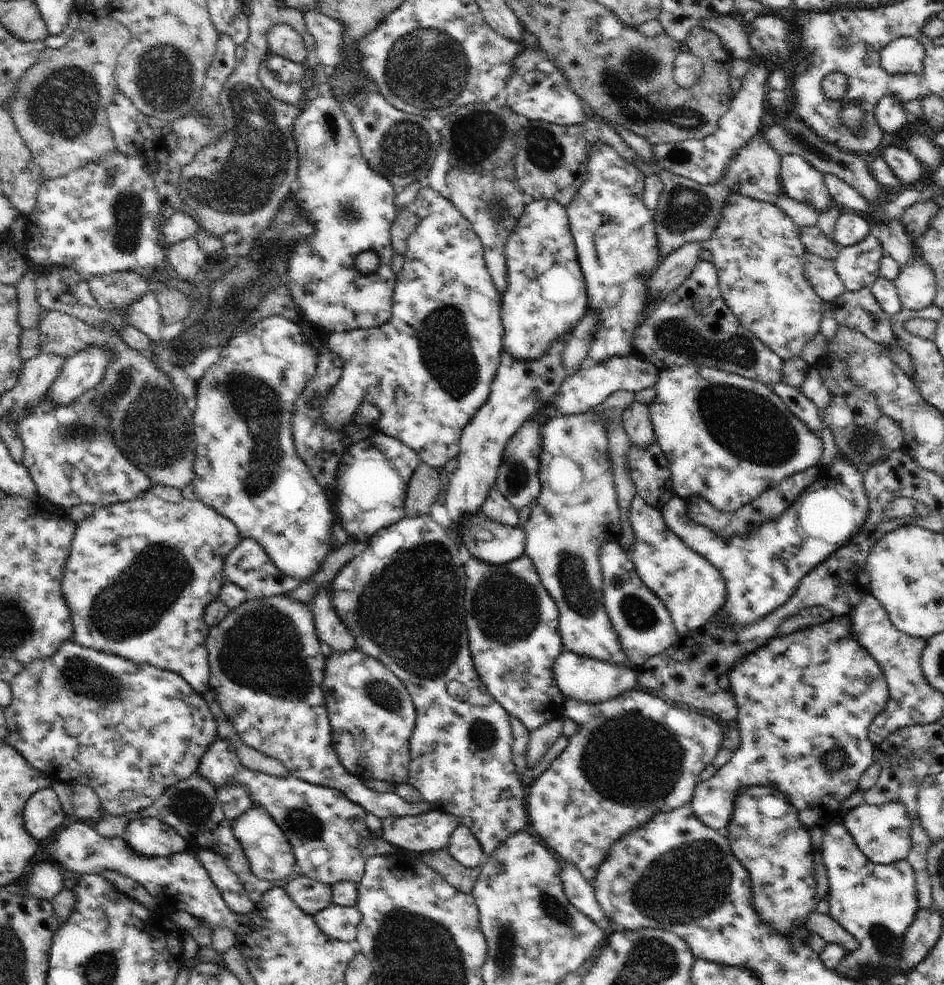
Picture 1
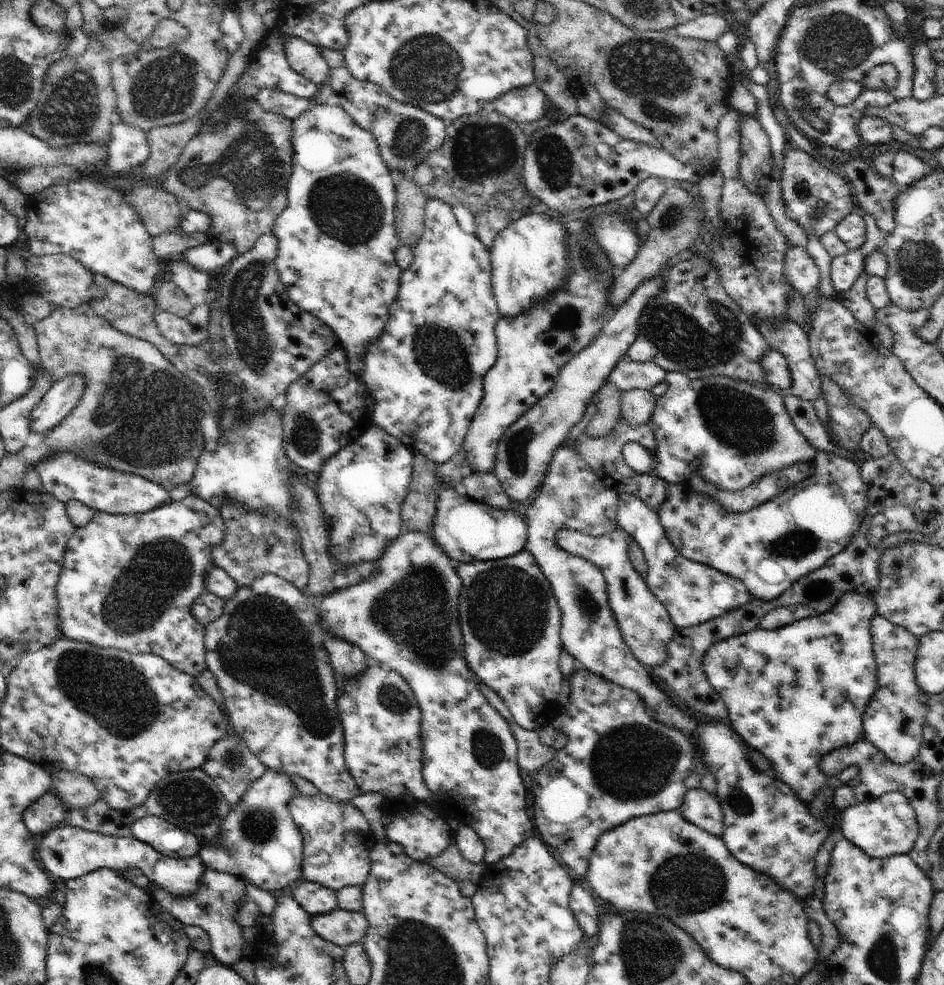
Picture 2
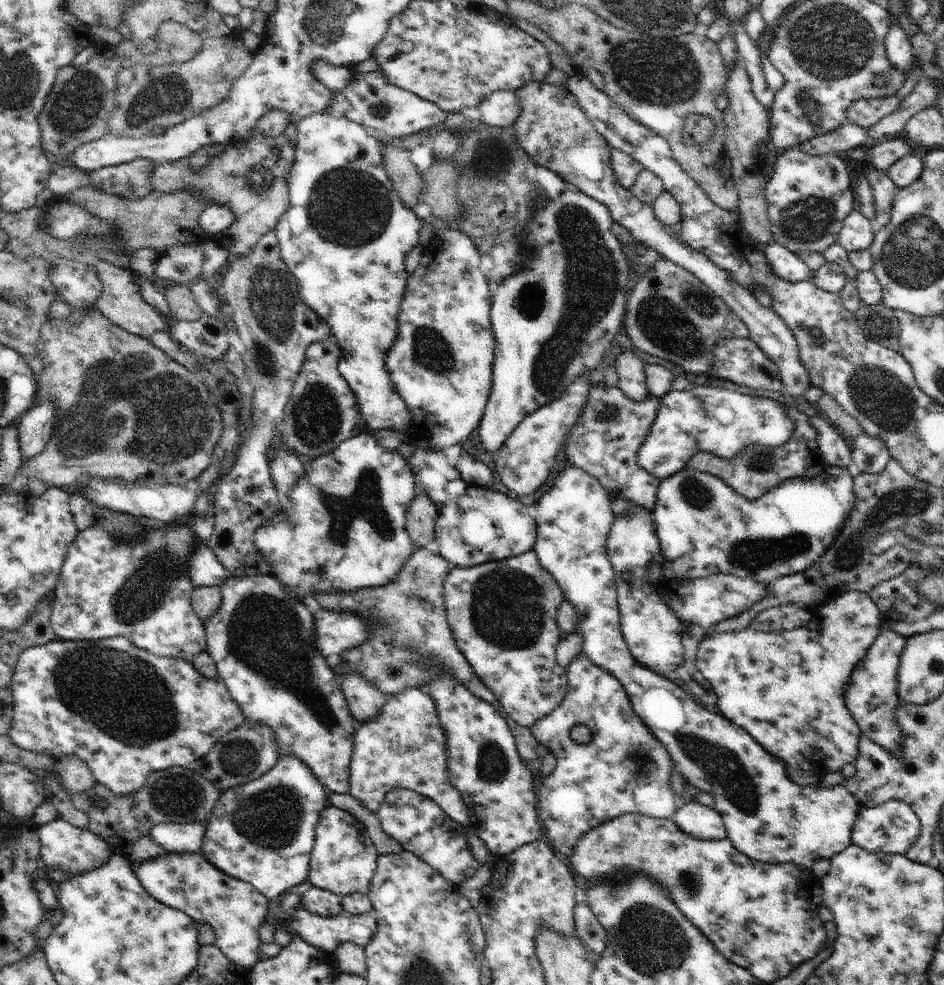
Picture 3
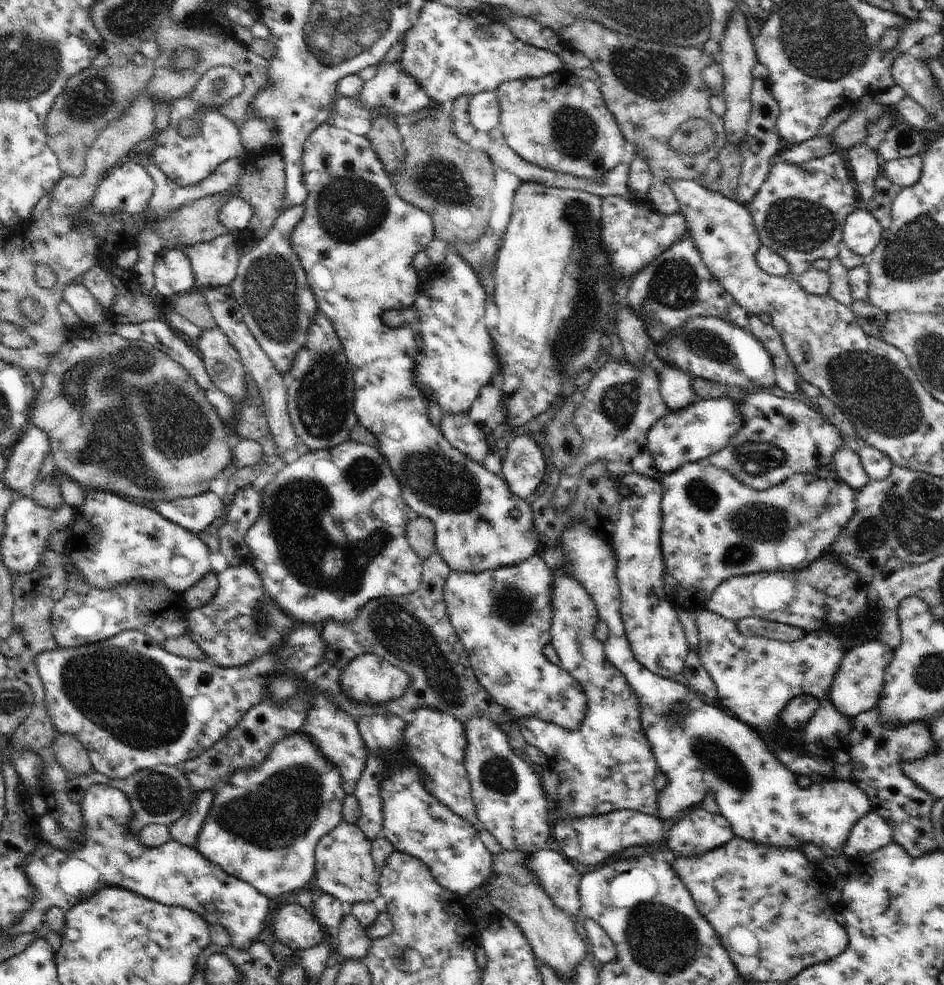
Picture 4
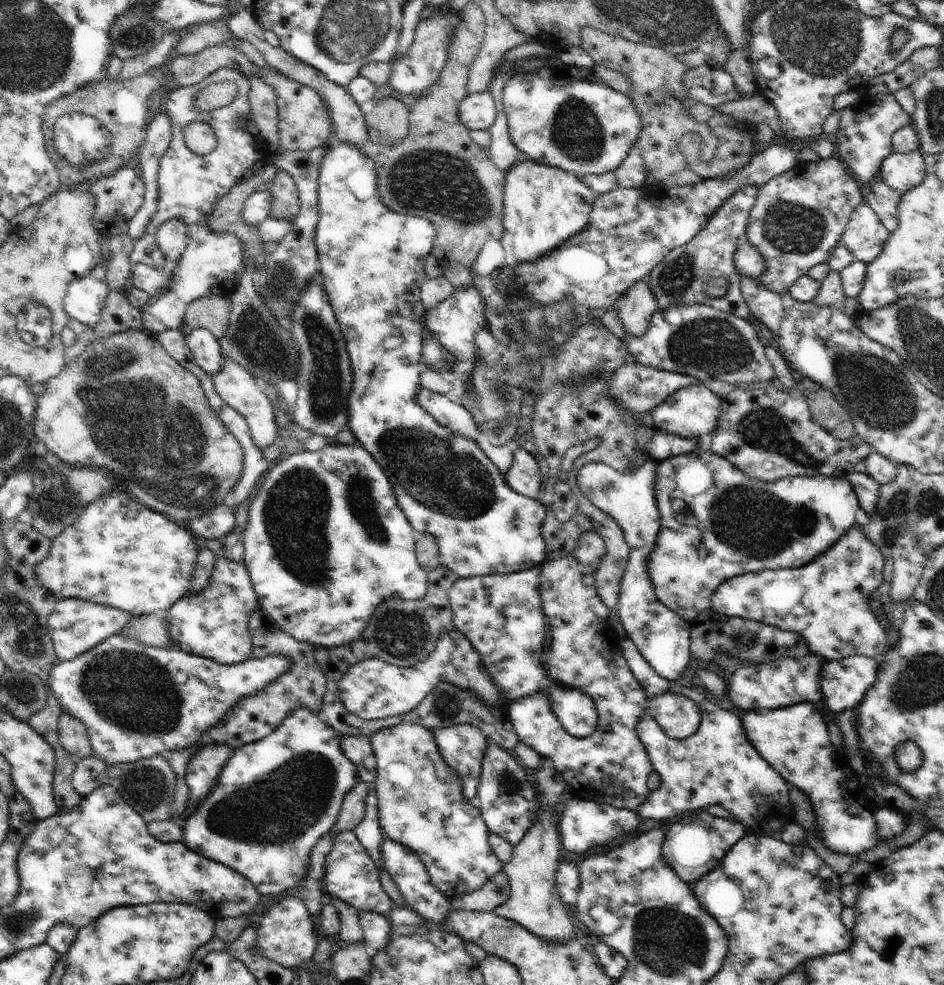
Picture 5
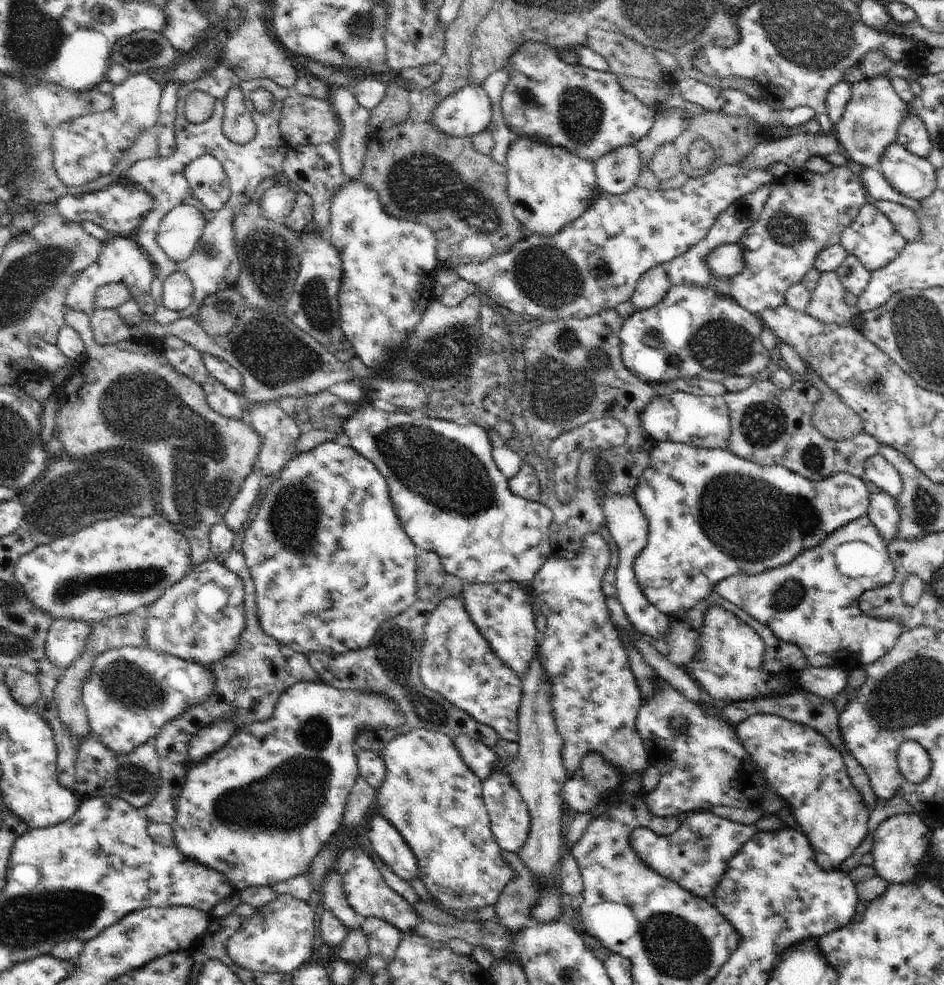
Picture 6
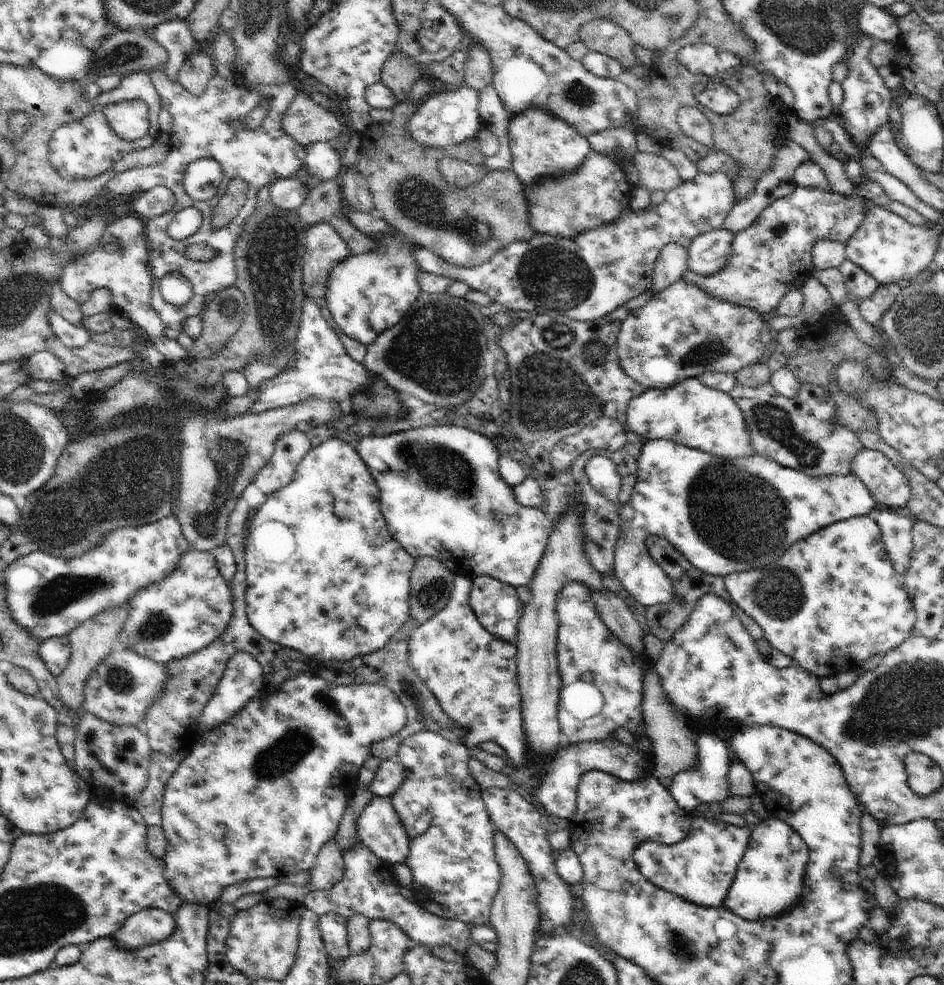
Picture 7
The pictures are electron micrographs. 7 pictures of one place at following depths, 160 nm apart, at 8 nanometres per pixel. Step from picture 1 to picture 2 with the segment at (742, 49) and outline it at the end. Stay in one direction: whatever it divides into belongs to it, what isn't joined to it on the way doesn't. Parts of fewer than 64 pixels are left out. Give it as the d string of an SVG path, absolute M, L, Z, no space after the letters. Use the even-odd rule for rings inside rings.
M706 14L686 23L678 23L672 28L682 38L696 38L716 42L720 36L730 31L730 24L723 16Z

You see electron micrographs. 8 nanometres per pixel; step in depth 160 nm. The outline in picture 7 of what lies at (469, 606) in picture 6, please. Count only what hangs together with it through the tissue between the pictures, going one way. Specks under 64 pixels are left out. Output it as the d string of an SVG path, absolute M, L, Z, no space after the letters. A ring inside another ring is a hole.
M490 576L476 577L468 604L488 633L517 646L518 626L520 618L524 616L525 604L512 586Z

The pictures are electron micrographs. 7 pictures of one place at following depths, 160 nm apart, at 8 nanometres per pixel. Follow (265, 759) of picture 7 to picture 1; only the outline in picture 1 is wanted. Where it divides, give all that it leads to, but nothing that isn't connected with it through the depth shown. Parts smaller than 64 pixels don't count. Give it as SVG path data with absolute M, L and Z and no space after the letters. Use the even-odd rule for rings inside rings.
M253 804L252 808L248 812L244 812L242 816L238 816L231 826L234 830L234 836L238 838L238 842L244 850L244 855L250 864L252 873L256 874L258 878L273 883L284 880L286 876L296 872L296 860L288 838L276 826L272 816L266 814L260 806L254 806Z

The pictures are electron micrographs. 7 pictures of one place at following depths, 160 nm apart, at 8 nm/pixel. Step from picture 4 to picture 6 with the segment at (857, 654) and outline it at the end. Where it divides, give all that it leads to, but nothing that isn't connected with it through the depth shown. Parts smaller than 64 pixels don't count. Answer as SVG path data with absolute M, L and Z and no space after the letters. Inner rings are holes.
M808 666L800 674L800 688L817 694L818 697L835 700L839 692L848 688L848 673L834 667L814 668Z

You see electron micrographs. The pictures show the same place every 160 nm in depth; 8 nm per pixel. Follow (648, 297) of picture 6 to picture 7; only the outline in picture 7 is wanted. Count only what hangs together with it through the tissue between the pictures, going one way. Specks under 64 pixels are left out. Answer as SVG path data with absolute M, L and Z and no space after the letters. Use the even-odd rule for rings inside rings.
M678 244L664 246L652 272L652 286L649 290L653 296L660 294L662 290L666 290L668 286L681 280L682 274L686 274L688 269L687 260L688 252L682 246L678 246Z

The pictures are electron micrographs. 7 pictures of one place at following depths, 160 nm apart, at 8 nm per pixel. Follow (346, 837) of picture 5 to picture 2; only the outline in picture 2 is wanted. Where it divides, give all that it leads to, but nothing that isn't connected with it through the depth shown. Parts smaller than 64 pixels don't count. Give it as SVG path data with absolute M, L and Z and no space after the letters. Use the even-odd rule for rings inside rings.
M297 793L288 804L288 812L304 842L301 877L336 891L348 886L364 886L370 873L370 852L378 841L358 808L349 803L332 802L322 795Z

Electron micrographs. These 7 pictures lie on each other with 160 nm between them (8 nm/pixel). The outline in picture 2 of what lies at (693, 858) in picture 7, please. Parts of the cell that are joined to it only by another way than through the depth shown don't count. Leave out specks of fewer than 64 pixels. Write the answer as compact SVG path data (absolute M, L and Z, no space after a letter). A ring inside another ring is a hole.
M694 788L684 796L679 812L692 824L721 838L724 833L724 814L717 794L708 794L708 790Z

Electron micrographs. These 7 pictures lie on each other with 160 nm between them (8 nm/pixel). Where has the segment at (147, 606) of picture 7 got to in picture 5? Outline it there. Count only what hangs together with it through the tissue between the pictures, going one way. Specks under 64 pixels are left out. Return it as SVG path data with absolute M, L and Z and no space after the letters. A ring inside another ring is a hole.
M217 557L205 589L184 593L163 613L167 622L168 647L195 654L221 665L237 665L248 660L254 645L248 630L251 612L260 608L246 567L242 563Z

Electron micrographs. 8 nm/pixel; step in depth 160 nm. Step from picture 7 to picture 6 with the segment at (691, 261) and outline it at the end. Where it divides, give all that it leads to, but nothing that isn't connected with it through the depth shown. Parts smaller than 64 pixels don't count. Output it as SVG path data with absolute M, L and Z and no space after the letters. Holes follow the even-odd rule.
M738 243L718 245L707 254L705 263L715 276L714 280L736 276L745 266L742 247Z

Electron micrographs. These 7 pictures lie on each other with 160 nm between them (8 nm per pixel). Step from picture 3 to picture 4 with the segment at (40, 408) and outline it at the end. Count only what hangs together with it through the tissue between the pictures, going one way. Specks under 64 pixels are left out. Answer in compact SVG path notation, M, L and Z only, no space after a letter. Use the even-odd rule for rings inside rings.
M28 424L18 438L15 448L7 454L4 484L17 496L26 495L40 474L42 463L51 452L50 438L46 430Z

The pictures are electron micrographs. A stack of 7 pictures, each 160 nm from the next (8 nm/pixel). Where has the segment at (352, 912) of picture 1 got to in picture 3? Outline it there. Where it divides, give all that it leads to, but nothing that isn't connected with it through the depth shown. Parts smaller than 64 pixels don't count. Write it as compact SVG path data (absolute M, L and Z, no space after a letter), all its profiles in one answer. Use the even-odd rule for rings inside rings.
M298 906L295 910L287 913L284 920L284 926L292 936L293 934L300 934L302 940L306 940L308 944L312 944L312 946L316 946L320 950L326 950L328 953L335 952L344 942L354 942L354 944L365 948L378 931L374 910L359 916L341 911L337 916L324 917L312 914L304 907Z

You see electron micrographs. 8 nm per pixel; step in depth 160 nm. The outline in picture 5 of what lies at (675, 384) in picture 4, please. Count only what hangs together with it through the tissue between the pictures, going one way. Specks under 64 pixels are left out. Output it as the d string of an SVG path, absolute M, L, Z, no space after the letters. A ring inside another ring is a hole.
M704 384L682 388L672 393L660 406L652 412L653 423L658 431L669 435L678 435L683 439L698 439L704 434L714 432L719 425L719 414L722 401Z

